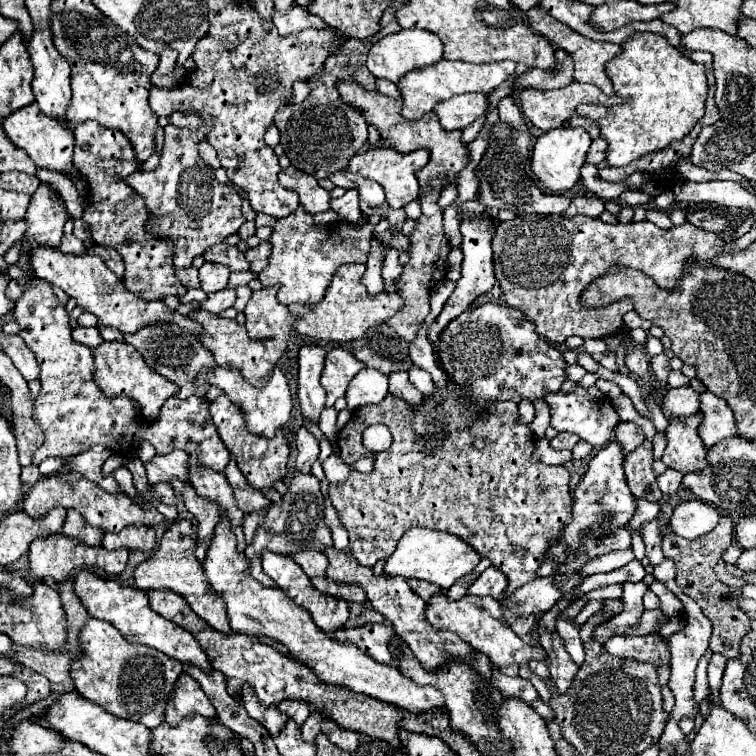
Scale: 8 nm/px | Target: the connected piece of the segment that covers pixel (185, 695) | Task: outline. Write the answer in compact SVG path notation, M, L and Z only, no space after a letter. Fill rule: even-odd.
M182 674L176 680L176 688L172 692L172 698L166 704L164 714L166 714L166 722L176 726L188 714L200 714L204 718L214 718L216 710L210 704L204 690L200 688L200 684L192 680L192 676Z

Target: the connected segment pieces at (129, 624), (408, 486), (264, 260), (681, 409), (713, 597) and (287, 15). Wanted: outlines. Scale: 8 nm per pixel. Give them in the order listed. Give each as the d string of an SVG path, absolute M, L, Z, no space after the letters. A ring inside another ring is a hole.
M80 570L74 578L74 594L80 598L82 606L88 610L88 614L92 618L110 622L112 626L116 626L120 630L120 634L128 642L152 646L152 648L156 648L156 650L164 652L166 656L176 658L180 662L190 662L190 664L196 664L200 668L210 668L208 658L202 652L200 644L196 642L196 638L190 632L182 630L180 626L168 622L160 614L152 612L144 590L132 588L132 586L118 586L118 582L114 582L114 580L104 580L90 570Z
M446 376L446 380L446 390L436 388L432 396L424 398L424 408L408 408L404 400L392 394L386 394L380 404L358 408L338 434L340 458L352 466L362 454L368 454L362 444L362 432L372 424L386 424L392 432L392 444L388 450L376 454L374 472L360 474L352 470L344 484L330 484L328 494L350 534L350 550L360 564L374 566L378 560L390 558L398 540L412 526L442 530L460 536L474 546L482 558L488 558L492 566L502 570L510 582L504 596L510 596L516 588L536 578L544 550L562 532L568 520L572 520L572 496L568 492L570 472L564 466L548 466L532 456L536 436L528 424L518 422L520 414L516 402L496 400L480 406L472 398L472 388L458 388L450 376ZM478 438L486 440L482 450L474 448L474 440Z
M260 242L256 248L248 248L246 258L250 262L250 272L258 274L268 264L268 258L270 258L270 242Z
M690 386L671 388L664 397L662 412L667 420L686 417L698 412L700 394L694 392Z
M722 516L718 526L708 532L708 536L700 536L696 540L684 540L680 536L664 536L662 550L666 558L674 558L676 562L676 582L678 586L696 600L702 612L710 618L714 630L710 638L710 650L718 652L726 658L736 658L740 654L740 642L750 632L750 618L746 612L738 608L740 590L724 586L714 574L714 564L720 560L722 552L732 544L734 538L734 520L730 516Z
M292 4L292 8L288 12L280 12L274 8L272 12L272 22L276 24L278 32L282 36L288 36L288 34L294 34L298 32L300 28L318 28L318 30L332 30L328 28L318 16L312 16L308 14L302 6L298 4Z

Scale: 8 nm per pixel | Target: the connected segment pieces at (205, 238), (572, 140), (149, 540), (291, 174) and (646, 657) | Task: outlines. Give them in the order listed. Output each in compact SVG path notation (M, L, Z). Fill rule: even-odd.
M212 120L202 122L196 130L168 124L164 128L166 142L160 164L152 172L134 172L126 176L126 184L140 192L150 210L146 230L174 242L174 266L188 268L196 256L208 246L224 242L246 222L242 214L242 194L216 180L214 168L200 158L198 144L206 140Z
M556 128L544 132L532 150L532 172L538 176L544 188L552 192L570 190L580 180L580 168L586 162L590 142L592 140L584 128Z
M144 526L122 528L118 534L104 532L104 538L102 538L102 546L106 550L116 550L116 548L152 550L154 544L156 544L156 532L154 532L154 528L144 528Z
M288 166L286 170L280 170L278 180L284 188L298 192L300 202L306 208L306 212L318 214L330 208L330 194L318 186L314 176L308 176L306 172L298 172L298 168Z
M612 636L606 642L606 650L612 656L622 656L622 658L632 658L640 662L650 662L654 666L668 664L670 662L670 652L668 652L668 642L662 636L636 636L636 638L626 638L626 636Z

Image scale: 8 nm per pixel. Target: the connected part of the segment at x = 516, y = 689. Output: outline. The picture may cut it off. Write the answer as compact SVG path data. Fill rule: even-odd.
M494 670L494 674L492 674L492 684L494 684L504 696L518 696L518 698L522 698L522 700L528 702L528 704L532 704L532 702L538 698L536 688L534 688L528 680L524 680L524 678L520 676L504 676L500 670Z

